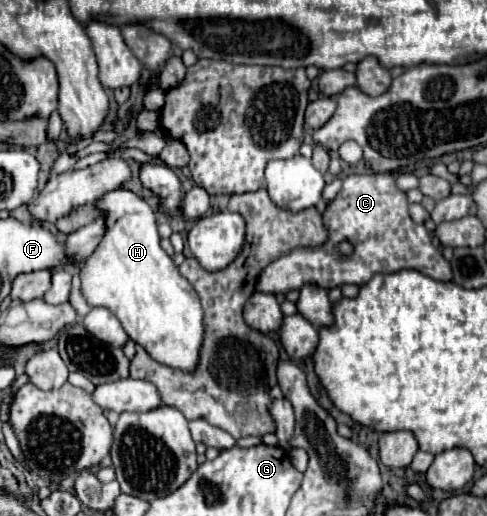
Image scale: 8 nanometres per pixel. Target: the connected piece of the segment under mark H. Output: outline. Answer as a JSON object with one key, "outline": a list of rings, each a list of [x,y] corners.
{"outline":[[[114,190],[98,200],[98,208],[104,210],[108,232],[104,242],[92,252],[88,262],[80,268],[82,292],[90,306],[104,306],[112,310],[122,322],[126,334],[140,344],[156,362],[182,372],[194,372],[198,366],[202,342],[204,342],[204,310],[194,286],[178,272],[172,258],[160,248],[160,236],[156,232],[156,220],[152,208],[130,190]]]}

